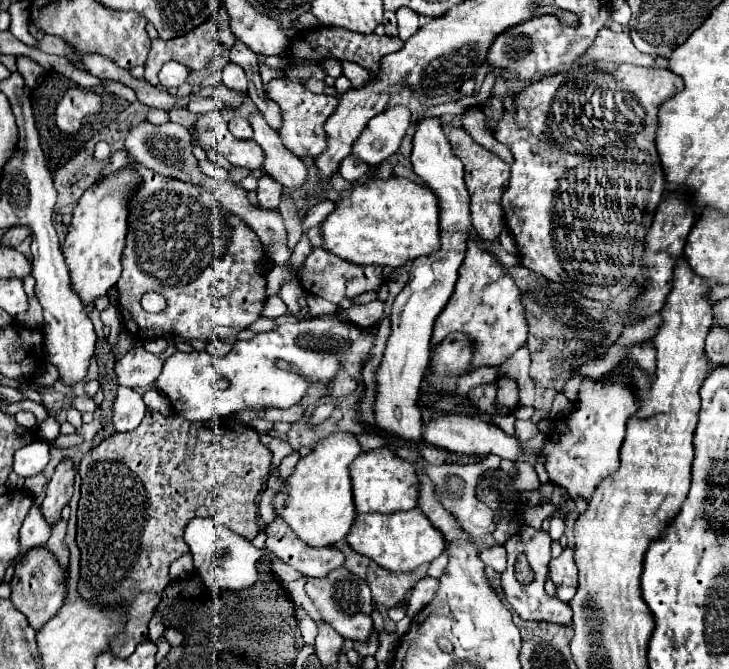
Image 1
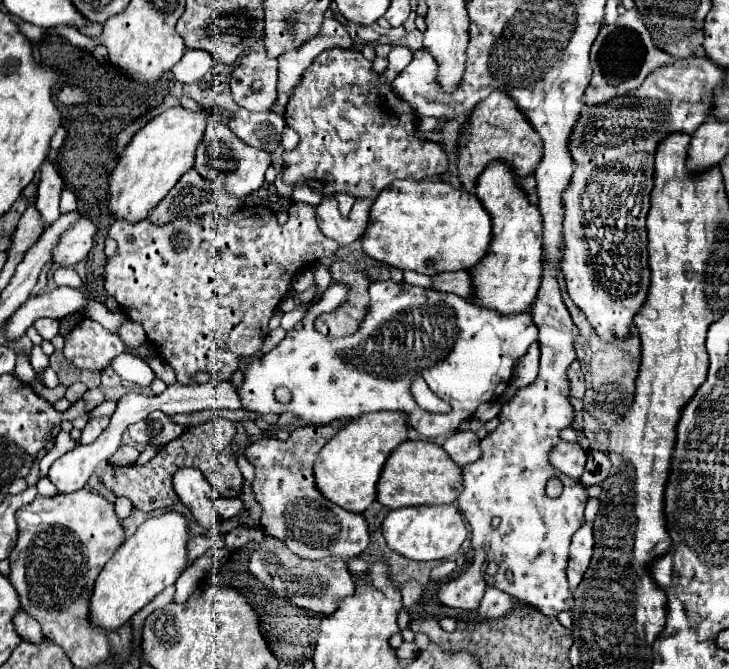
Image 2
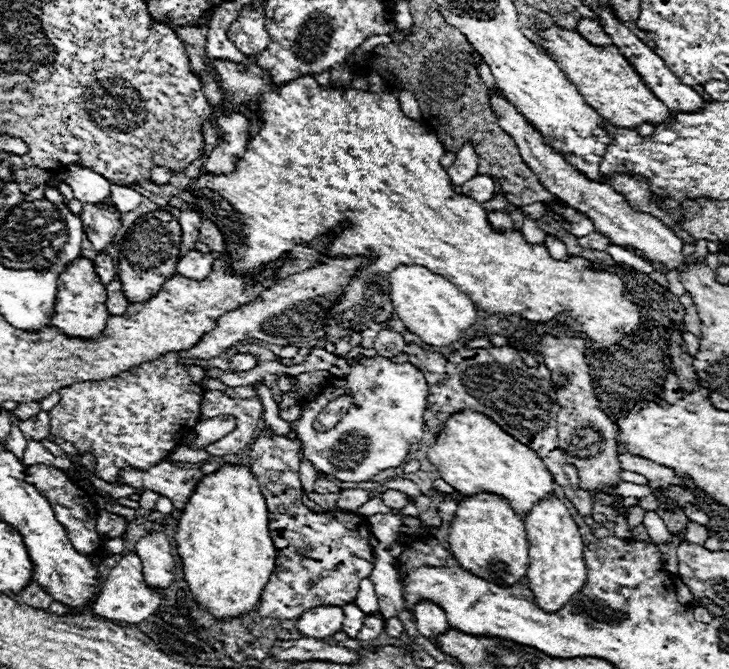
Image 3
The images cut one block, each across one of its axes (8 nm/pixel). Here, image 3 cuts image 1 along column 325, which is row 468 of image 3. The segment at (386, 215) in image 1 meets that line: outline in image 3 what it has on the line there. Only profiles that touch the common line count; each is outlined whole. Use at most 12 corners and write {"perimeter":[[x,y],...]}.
{"perimeter":[[248,468],[206,474],[174,538],[216,620],[258,608],[276,568]]}

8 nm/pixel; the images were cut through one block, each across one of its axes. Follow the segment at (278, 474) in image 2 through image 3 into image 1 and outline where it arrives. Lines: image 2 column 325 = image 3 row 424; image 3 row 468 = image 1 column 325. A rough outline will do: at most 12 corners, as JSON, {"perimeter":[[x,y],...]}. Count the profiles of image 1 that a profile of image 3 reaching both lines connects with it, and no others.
{"perimeter":[[282,518],[266,526],[266,548],[308,578],[344,564],[336,548],[312,548]]}

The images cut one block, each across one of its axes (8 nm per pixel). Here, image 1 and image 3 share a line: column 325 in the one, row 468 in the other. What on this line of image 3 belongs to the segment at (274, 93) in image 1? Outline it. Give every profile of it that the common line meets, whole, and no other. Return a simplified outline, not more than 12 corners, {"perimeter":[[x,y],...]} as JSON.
{"perimeter":[[176,352],[60,390],[52,434],[118,484],[200,422]]}

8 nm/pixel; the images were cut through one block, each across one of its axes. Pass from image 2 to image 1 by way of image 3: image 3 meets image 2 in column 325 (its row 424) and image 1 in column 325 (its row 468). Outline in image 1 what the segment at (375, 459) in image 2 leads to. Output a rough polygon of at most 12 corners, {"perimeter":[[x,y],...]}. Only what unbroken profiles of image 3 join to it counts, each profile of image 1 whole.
{"perimeter":[[330,434],[300,458],[272,502],[314,548],[356,518],[348,466],[362,448]]}

